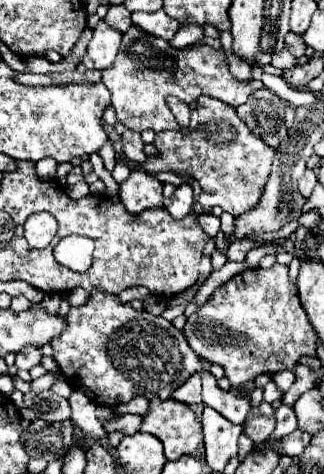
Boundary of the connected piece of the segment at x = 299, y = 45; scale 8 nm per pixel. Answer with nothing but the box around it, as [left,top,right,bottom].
[285,33,305,57]

